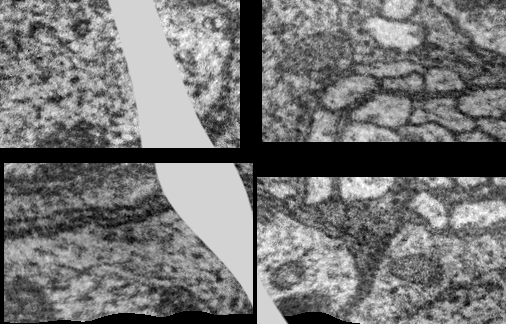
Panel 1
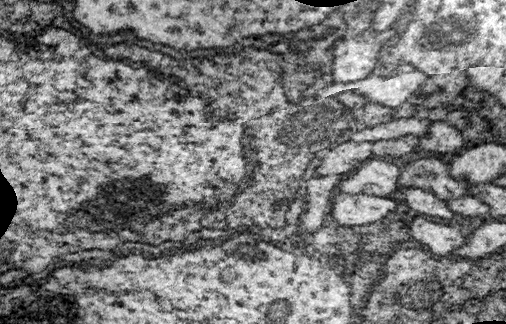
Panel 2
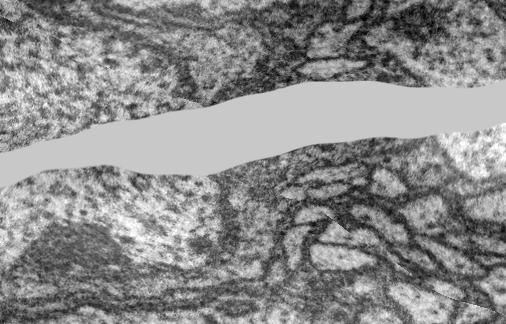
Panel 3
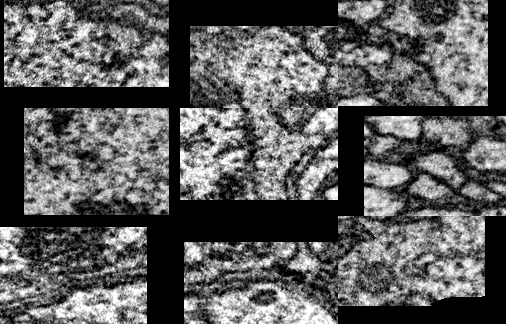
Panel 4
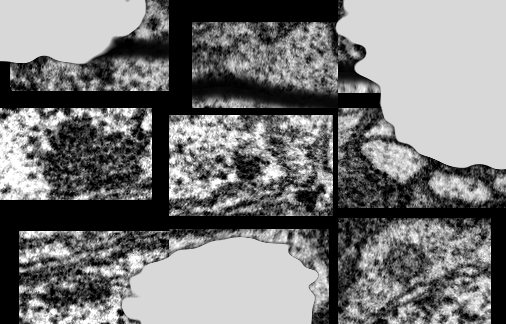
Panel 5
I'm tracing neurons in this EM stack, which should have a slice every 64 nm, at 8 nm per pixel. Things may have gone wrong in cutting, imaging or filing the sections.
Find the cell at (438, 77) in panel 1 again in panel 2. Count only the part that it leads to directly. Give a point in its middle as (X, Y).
(442, 137)

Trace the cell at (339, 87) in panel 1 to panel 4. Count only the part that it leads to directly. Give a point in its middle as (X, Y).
(326, 121)

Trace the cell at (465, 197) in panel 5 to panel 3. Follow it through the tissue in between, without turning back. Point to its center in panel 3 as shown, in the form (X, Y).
(423, 307)

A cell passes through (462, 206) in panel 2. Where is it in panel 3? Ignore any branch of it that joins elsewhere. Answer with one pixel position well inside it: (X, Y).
(420, 259)

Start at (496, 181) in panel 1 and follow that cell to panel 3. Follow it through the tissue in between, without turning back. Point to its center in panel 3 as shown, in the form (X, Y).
(451, 260)

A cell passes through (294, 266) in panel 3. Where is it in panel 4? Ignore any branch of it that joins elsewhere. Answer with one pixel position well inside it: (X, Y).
(313, 179)

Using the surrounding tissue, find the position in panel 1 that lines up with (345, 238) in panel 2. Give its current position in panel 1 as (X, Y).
(356, 213)

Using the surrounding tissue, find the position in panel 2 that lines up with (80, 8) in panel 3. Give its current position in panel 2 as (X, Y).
(125, 41)

